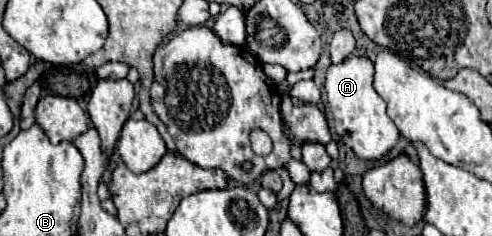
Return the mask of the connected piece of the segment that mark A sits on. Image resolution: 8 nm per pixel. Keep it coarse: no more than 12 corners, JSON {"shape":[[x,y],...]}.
{"shape":[[348,56],[326,72],[336,132],[378,160],[400,132],[372,86],[374,64]]}

